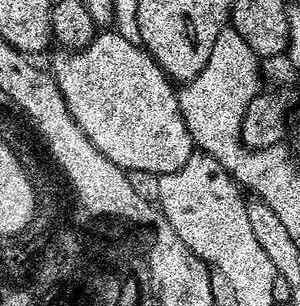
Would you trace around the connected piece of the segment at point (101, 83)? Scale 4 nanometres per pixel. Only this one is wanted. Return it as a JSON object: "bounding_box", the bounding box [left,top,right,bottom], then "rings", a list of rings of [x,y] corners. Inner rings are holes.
{"bounding_box":[50,32,194,175],"rings":[[[100,32],[84,50],[56,53],[60,54],[53,56],[50,70],[70,108],[70,116],[106,160],[114,160],[114,164],[127,171],[141,170],[158,175],[178,172],[186,164],[194,147],[186,120],[182,120],[177,87],[143,46],[115,32]]]}

